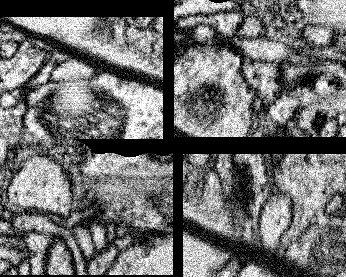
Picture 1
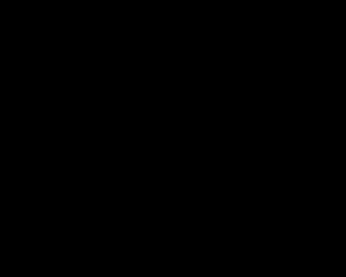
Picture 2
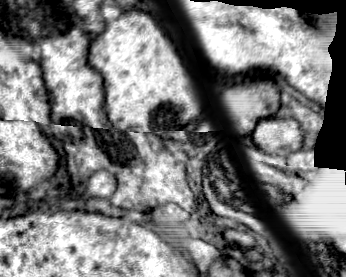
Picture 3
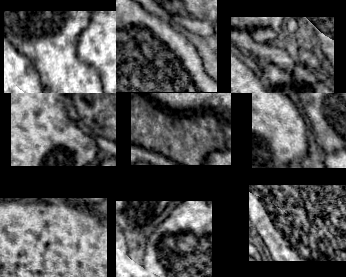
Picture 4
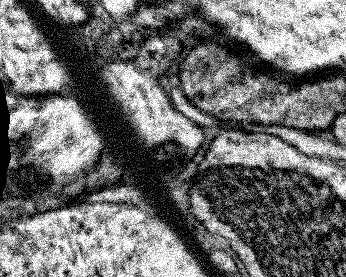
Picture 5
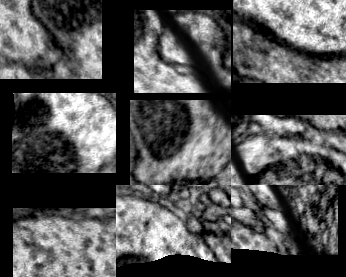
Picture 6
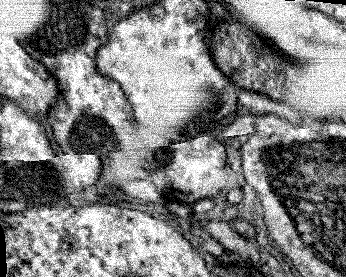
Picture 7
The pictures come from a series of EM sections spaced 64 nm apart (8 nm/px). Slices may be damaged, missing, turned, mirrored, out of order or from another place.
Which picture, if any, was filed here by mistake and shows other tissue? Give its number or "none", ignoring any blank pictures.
1

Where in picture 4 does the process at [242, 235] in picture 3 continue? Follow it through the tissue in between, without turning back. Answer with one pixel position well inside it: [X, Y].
[309, 60]

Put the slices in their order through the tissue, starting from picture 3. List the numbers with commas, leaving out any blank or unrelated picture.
3, 5, 4, 7, 6

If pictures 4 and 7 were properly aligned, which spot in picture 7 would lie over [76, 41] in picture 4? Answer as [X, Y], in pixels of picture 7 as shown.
[95, 55]

